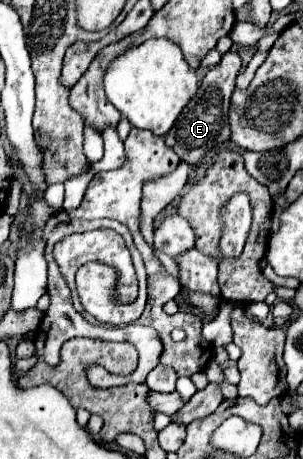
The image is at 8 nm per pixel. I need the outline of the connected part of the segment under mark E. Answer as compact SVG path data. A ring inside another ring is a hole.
M234 50L226 52L222 56L220 64L206 72L206 76L202 78L202 82L198 86L198 92L194 94L190 104L186 104L186 110L182 110L182 114L178 116L178 120L166 134L166 144L180 156L180 160L184 160L188 164L196 164L202 156L206 156L210 150L214 150L214 146L218 142L230 140L228 108L230 108L230 96L234 92L234 86L236 86L234 80L240 72L240 66L242 66L240 56Z

